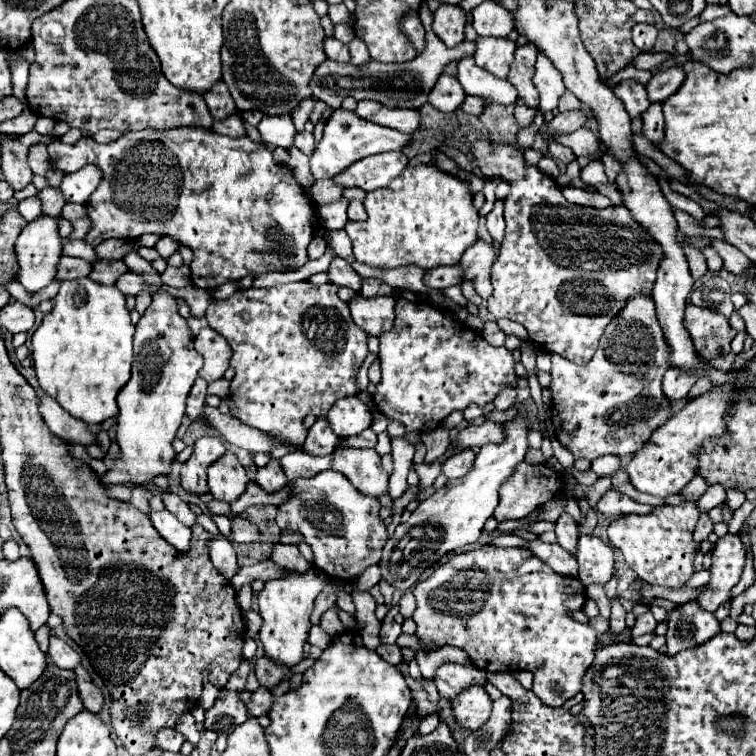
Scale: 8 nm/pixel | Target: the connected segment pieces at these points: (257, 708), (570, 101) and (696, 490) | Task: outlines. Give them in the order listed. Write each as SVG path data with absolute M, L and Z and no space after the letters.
M257 688L255 692L253 692L253 698L251 698L251 702L247 704L247 710L249 710L249 714L253 714L253 716L263 716L263 714L267 714L269 712L269 708L271 708L271 704L275 702L275 696L273 696L273 692L269 690L269 688Z
M567 92L563 98L561 98L561 102L559 102L559 112L567 112L567 110L581 110L581 102L579 102L579 98L575 98L571 92Z
M697 474L685 488L683 488L683 496L687 498L687 500L697 500L701 494L705 494L705 490L707 490L707 482L705 482L705 478L701 476L701 474Z

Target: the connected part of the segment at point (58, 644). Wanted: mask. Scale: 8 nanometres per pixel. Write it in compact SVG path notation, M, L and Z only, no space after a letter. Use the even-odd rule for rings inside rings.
M51 638L47 654L53 658L53 662L59 668L65 668L65 670L73 670L75 666L81 664L81 656L67 642L63 642L59 638Z

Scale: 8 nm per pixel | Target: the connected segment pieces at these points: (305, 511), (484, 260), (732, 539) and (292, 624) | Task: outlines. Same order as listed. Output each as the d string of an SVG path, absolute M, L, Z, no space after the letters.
M323 470L311 478L297 478L289 486L293 488L291 496L279 504L275 522L281 530L293 530L305 536L305 542L313 548L317 570L325 572L331 580L349 582L359 578L367 566L379 564L381 548L387 542L387 528L379 520L381 504L377 498L359 494L335 470Z
M479 238L475 244L471 244L463 252L463 258L459 262L459 266L465 272L465 278L475 282L475 290L483 300L487 300L493 290L491 280L489 280L489 270L491 270L493 260L495 260L493 244Z
M727 534L717 540L711 564L711 582L697 602L705 610L717 610L723 602L731 600L731 588L739 582L747 562L747 546L739 534Z
M313 568L307 572L285 570L285 576L281 576L279 580L265 582L263 590L257 594L257 602L259 602L259 614L263 618L259 638L269 658L287 666L295 666L303 660L303 644L307 642L307 632L311 628L309 616L313 612L313 602L327 584L329 584L327 576L323 576Z

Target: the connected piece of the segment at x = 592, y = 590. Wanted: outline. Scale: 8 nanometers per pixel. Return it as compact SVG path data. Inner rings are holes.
M599 584L589 586L589 588L587 588L587 598L593 600L593 602L599 606L601 616L609 618L609 614L611 614L611 602L609 602L609 598L605 596L605 588L603 588L603 586L599 586Z

